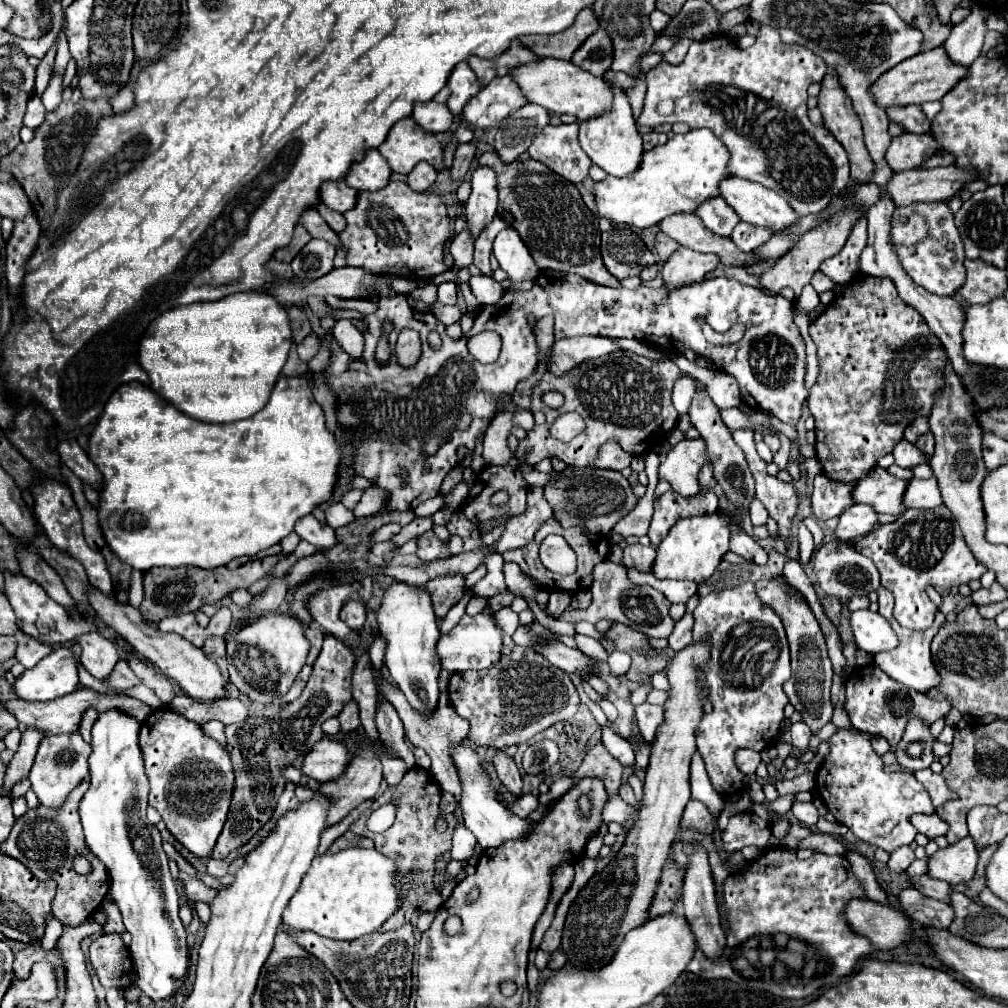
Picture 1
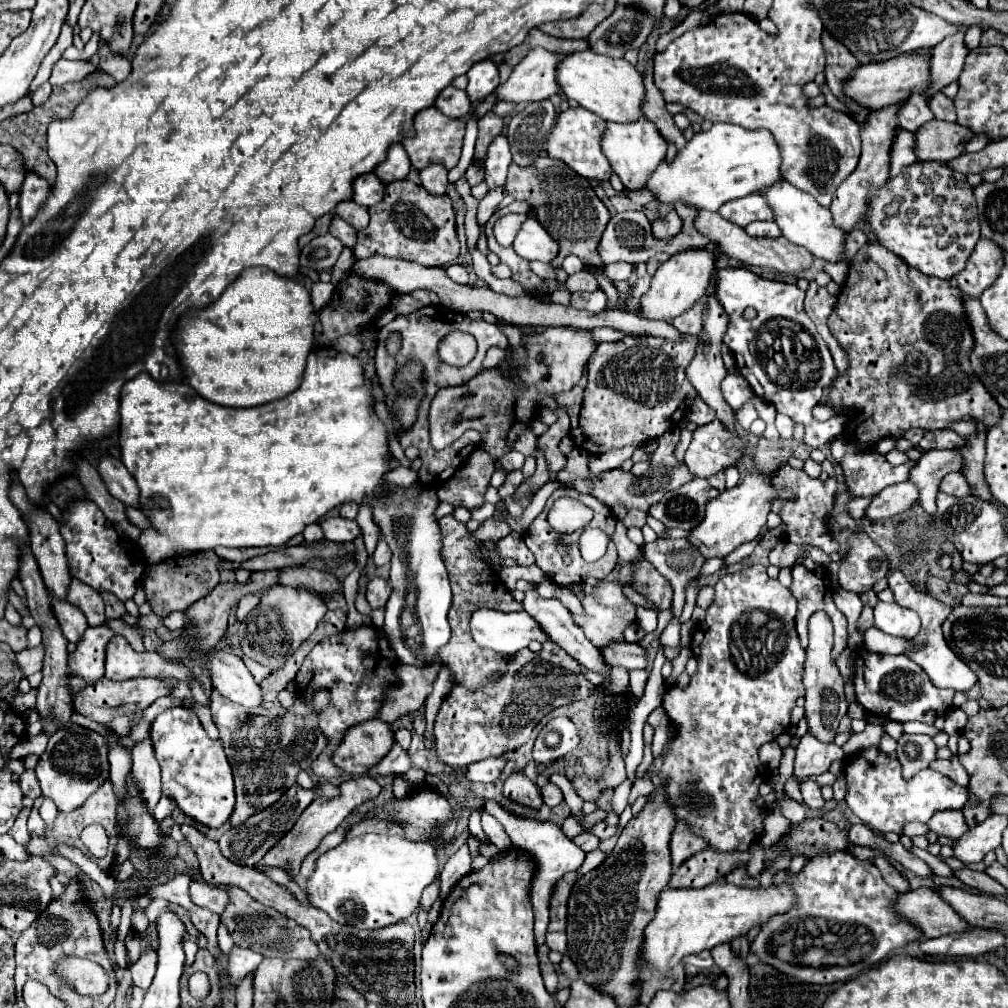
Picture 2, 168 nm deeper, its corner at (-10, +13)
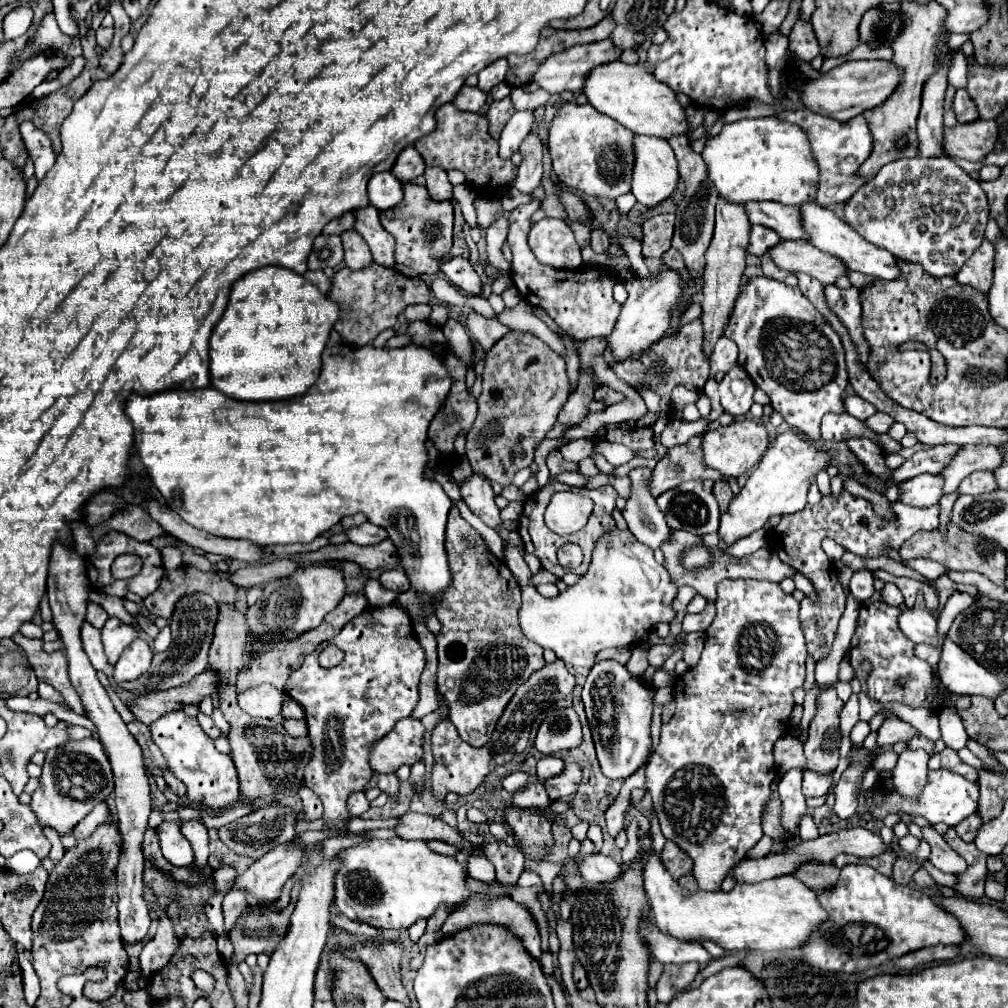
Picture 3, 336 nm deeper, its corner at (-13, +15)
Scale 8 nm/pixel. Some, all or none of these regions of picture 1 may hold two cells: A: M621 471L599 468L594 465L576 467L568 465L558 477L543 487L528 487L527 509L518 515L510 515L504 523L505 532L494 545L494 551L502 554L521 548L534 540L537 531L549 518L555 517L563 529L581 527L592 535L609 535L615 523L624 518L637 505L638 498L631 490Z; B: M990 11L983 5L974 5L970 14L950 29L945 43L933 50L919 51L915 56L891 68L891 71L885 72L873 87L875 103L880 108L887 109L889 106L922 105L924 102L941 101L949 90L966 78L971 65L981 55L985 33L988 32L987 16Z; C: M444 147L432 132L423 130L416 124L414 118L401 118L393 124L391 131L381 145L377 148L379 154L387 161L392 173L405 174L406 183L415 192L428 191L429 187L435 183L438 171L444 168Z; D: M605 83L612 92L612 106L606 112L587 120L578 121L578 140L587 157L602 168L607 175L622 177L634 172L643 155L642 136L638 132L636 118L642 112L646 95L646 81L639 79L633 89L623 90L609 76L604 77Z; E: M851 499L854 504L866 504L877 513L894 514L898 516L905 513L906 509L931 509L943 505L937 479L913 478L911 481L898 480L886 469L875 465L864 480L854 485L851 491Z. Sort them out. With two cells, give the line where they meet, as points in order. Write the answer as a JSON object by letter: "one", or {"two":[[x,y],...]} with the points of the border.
{"A":{"two":[[542,487],[543,498],[551,508],[553,516]]},"B":{"two":[[942,44],[943,49],[956,63],[969,67]]},"C":{"two":[[437,171],[428,161],[421,160],[406,175]]},"D":{"two":[[626,91],[628,104],[635,119]]},"E":{"two":[[908,481],[901,497],[901,503],[906,508]]}}

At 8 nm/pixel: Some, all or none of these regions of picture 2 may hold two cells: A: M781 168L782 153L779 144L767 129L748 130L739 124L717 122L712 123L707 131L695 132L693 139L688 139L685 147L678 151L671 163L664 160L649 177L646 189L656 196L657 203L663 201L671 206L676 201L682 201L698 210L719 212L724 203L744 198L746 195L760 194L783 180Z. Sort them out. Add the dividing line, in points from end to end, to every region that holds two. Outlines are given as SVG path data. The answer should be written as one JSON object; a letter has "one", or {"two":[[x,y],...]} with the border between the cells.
{"A":"one"}

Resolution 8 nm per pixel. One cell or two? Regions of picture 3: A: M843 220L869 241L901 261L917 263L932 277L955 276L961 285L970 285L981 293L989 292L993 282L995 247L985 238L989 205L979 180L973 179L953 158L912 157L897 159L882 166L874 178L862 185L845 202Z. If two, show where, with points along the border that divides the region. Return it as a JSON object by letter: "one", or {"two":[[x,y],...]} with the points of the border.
{"A":{"two":[[984,237],[970,256],[955,275]]}}

